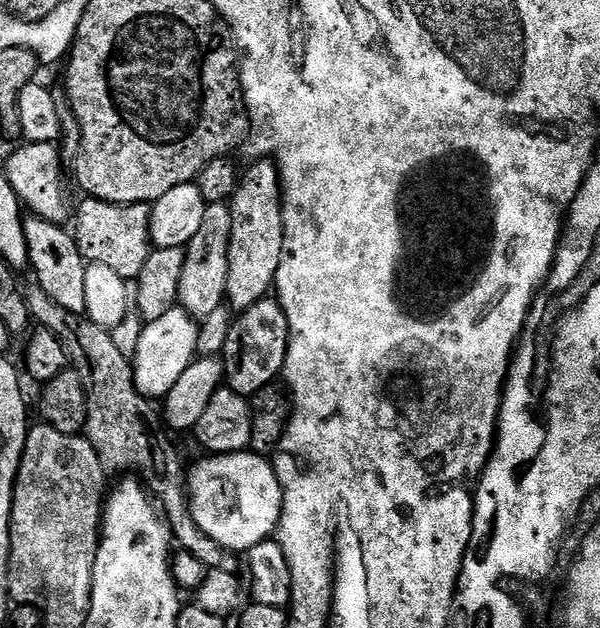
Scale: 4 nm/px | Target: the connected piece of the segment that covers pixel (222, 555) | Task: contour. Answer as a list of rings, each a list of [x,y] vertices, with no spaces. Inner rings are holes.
[[[38,286],[27,289],[26,299],[33,321],[39,327],[49,328],[58,334],[68,351],[71,367],[82,378],[88,403],[83,435],[90,446],[94,446],[94,454],[98,454],[98,462],[102,462],[105,473],[128,471],[124,473],[139,477],[147,491],[154,494],[155,503],[162,509],[164,519],[172,525],[173,541],[179,547],[181,544],[197,565],[205,564],[208,570],[221,568],[227,573],[237,573],[239,557],[227,548],[218,546],[218,542],[204,534],[198,522],[194,522],[192,503],[188,501],[186,464],[184,468],[179,450],[172,445],[171,438],[167,436],[169,433],[162,427],[162,416],[157,405],[155,408],[152,405],[155,403],[136,389],[131,359],[118,350],[111,331],[98,326],[87,315],[58,306],[58,302],[51,300]]]

